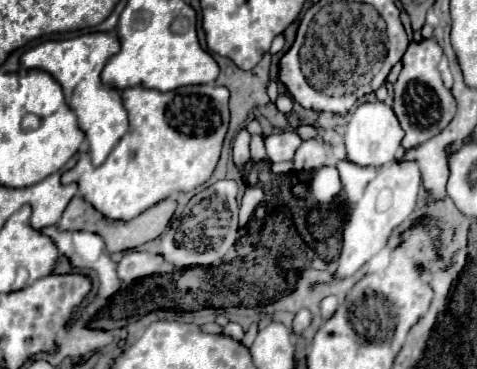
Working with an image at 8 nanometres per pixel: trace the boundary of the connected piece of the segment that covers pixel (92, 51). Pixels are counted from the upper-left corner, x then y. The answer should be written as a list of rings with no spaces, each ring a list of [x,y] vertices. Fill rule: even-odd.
[[[97,31],[97,33],[85,33],[79,37],[71,37],[71,39],[43,41],[37,47],[33,47],[21,55],[21,65],[25,69],[47,71],[63,87],[65,99],[67,99],[69,107],[77,113],[79,125],[87,135],[93,165],[101,165],[107,159],[107,155],[111,153],[111,149],[119,143],[119,139],[129,129],[127,109],[123,107],[121,93],[113,87],[107,87],[101,81],[103,67],[119,49],[121,49],[121,43],[115,33]]]

